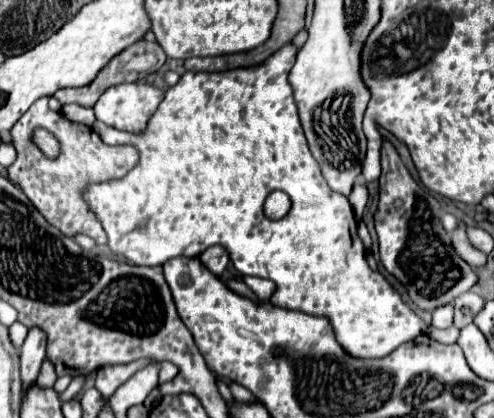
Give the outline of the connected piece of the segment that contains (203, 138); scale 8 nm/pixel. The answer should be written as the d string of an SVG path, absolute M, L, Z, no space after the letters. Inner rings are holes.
M287 44L251 70L185 72L179 82L165 92L147 128L139 134L129 134L95 120L93 130L103 142L137 146L141 164L119 180L85 186L83 200L107 232L109 248L129 262L161 266L177 256L199 256L209 246L219 244L229 252L239 272L275 282L277 290L271 296L273 306L327 318L333 326L335 340L351 358L385 358L393 348L423 334L425 324L389 282L367 266L366 250L359 240L349 200L325 184L319 164L307 148L293 92L287 82L295 54L295 46ZM273 190L281 190L291 198L291 210L281 220L269 220L263 214L263 202Z

